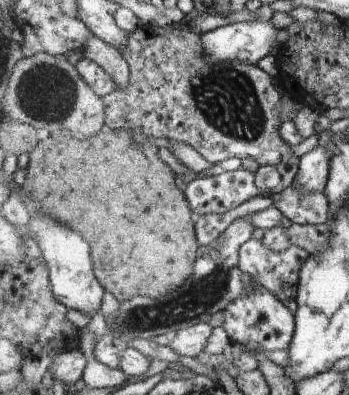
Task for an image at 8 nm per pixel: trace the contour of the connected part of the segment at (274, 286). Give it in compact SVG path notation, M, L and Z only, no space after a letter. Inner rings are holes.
M252 237L244 246L241 246L239 265L245 273L248 273L258 284L265 286L272 294L275 294L295 313L299 307L297 303L299 274L310 255L307 250L296 245L292 245L287 251L276 252L264 245L263 241Z

